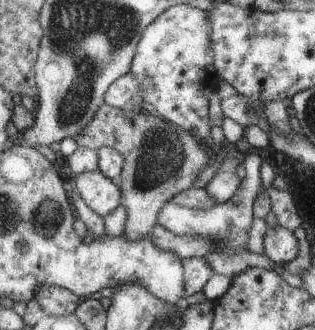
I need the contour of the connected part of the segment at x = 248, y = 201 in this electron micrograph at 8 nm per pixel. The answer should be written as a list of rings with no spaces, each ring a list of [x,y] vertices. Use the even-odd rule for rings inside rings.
[[[244,153],[242,167],[245,169],[245,177],[240,180],[236,187],[237,191],[229,200],[216,203],[213,208],[205,211],[181,207],[168,201],[161,206],[156,217],[156,224],[177,235],[198,235],[211,239],[216,244],[215,252],[223,251],[231,255],[240,250],[247,250],[247,230],[253,218],[252,205],[256,195],[262,192],[260,163],[261,160],[257,154]]]

